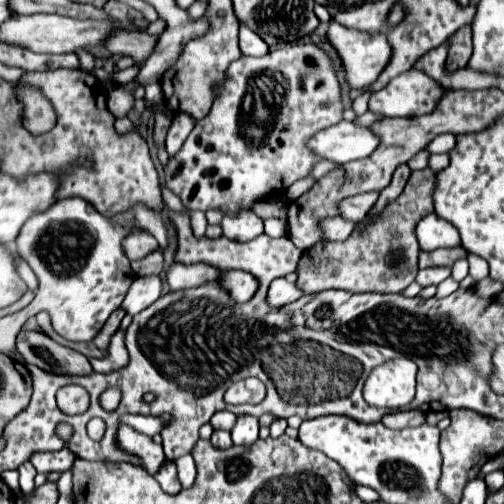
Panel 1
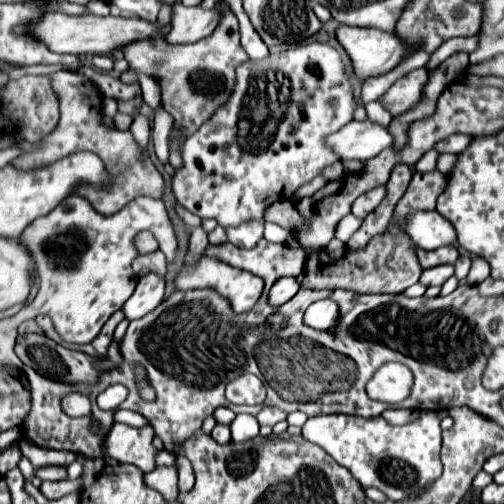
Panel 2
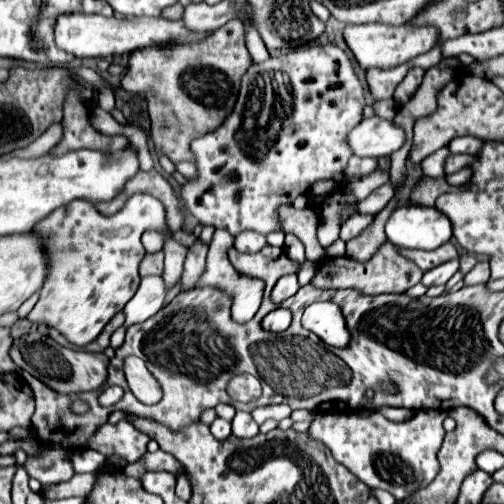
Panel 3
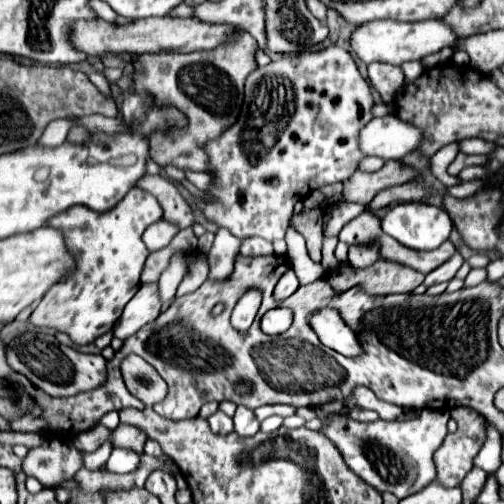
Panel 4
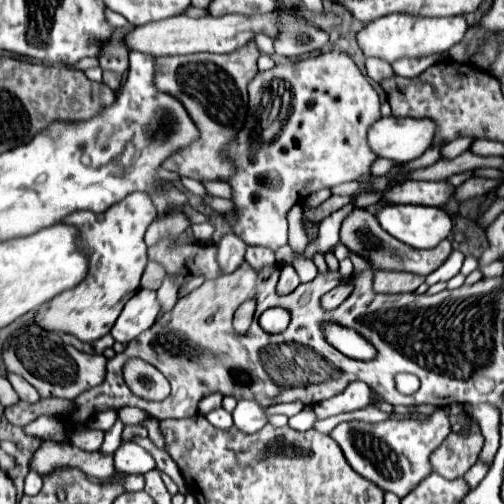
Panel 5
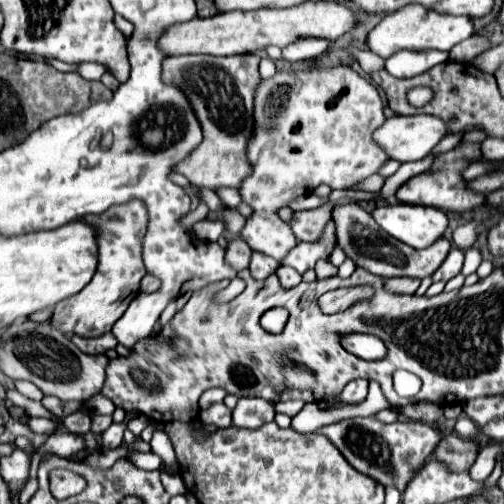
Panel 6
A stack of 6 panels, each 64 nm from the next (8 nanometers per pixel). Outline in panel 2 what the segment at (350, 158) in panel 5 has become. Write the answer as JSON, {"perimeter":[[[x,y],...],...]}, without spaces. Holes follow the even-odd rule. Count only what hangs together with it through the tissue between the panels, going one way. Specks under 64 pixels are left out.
{"perimeter":[[[312,42],[312,44],[298,46],[298,48],[292,48],[292,50],[286,50],[286,52],[270,54],[264,60],[248,60],[248,62],[240,64],[236,68],[236,88],[234,88],[234,94],[230,96],[230,100],[226,102],[226,106],[222,106],[198,132],[194,132],[192,136],[188,136],[188,140],[184,142],[184,150],[182,150],[184,152],[182,154],[184,166],[180,170],[176,170],[176,176],[172,178],[172,190],[174,190],[174,196],[176,196],[178,204],[184,206],[186,210],[190,210],[192,214],[200,216],[202,220],[214,218],[222,228],[230,228],[230,226],[236,228],[236,226],[240,226],[240,224],[244,224],[248,220],[266,222],[264,214],[266,214],[268,206],[272,206],[276,200],[282,200],[282,198],[294,198],[296,190],[300,186],[304,186],[306,182],[310,182],[312,178],[320,176],[326,166],[332,166],[334,162],[342,162],[340,156],[336,156],[336,152],[332,152],[332,148],[328,148],[328,144],[324,144],[324,140],[326,140],[326,136],[330,136],[332,132],[338,132],[344,124],[348,124],[348,122],[354,120],[356,106],[358,106],[358,102],[354,98],[354,86],[350,82],[350,76],[346,74],[344,62],[342,62],[338,50],[334,50],[328,44]]]}

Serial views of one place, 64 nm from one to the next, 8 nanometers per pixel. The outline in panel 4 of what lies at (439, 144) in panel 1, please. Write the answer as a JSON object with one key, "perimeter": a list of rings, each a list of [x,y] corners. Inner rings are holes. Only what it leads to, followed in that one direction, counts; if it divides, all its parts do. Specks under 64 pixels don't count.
{"perimeter":[[[468,138],[460,142],[460,152],[464,154],[490,154],[494,148],[496,148],[494,144],[480,138]]]}

